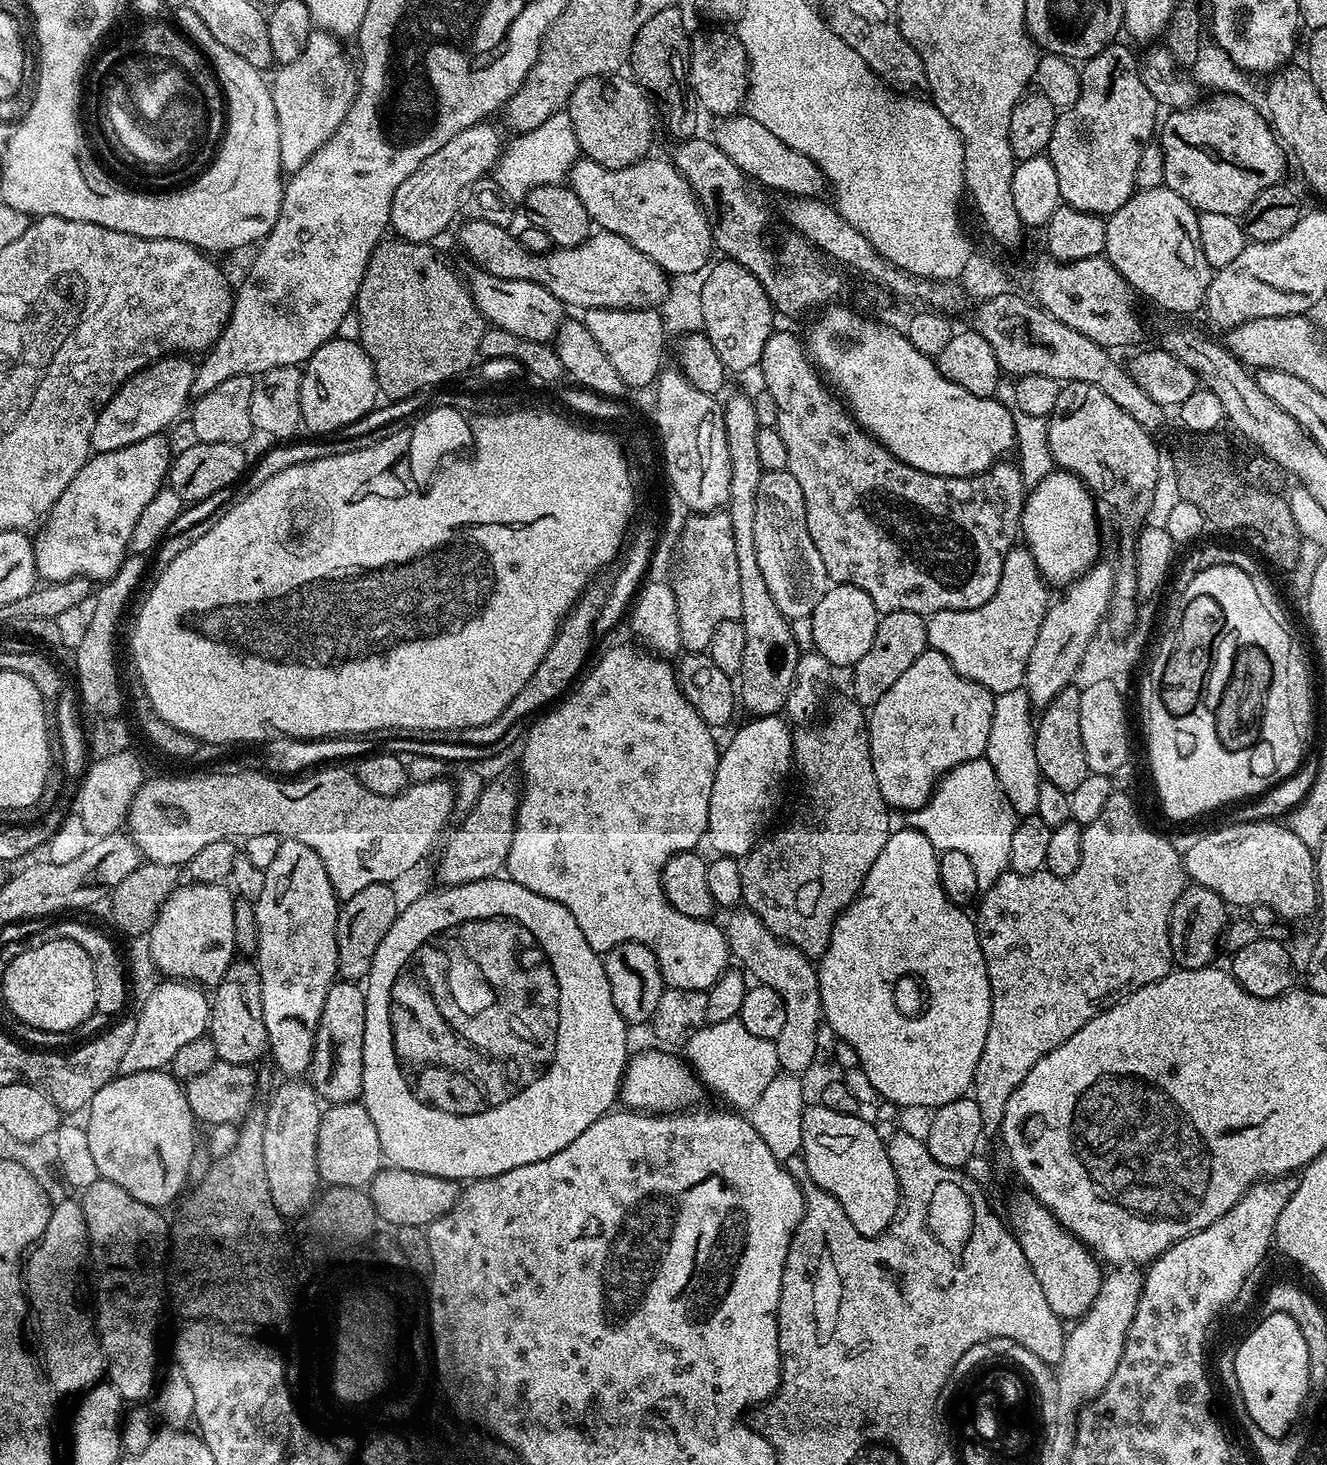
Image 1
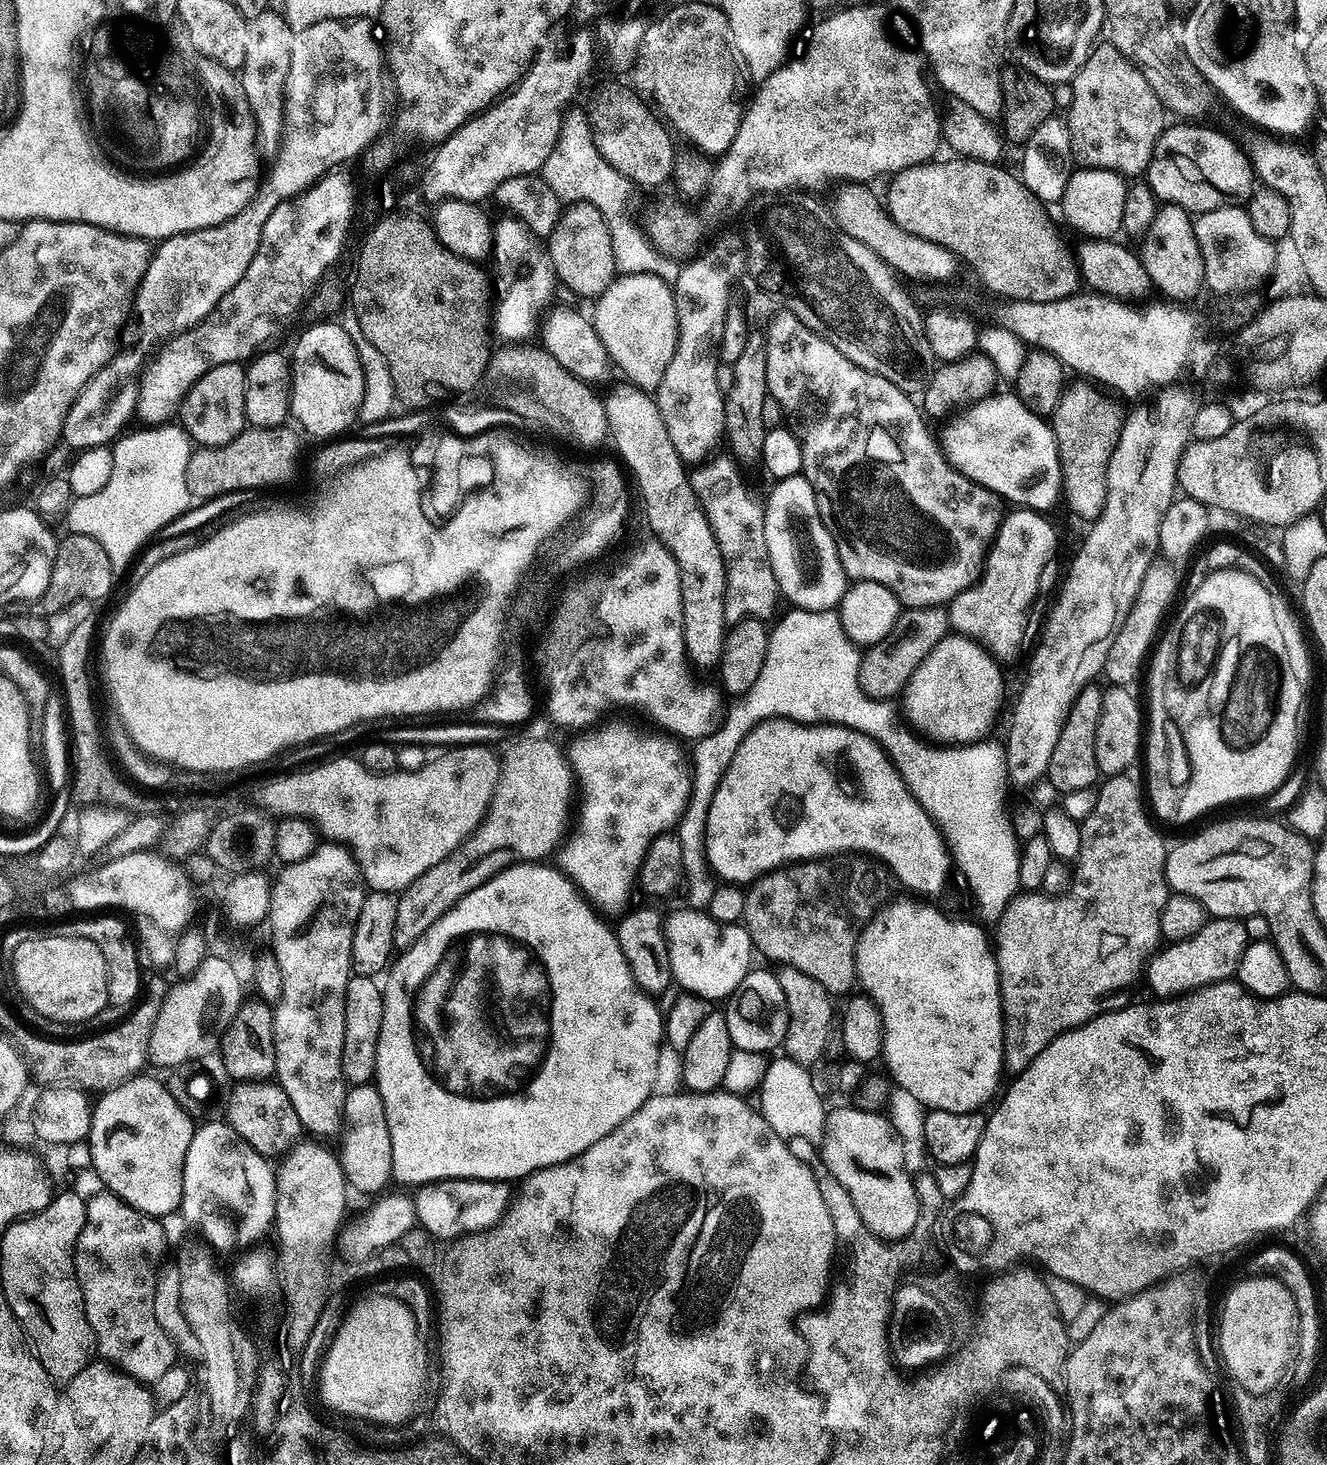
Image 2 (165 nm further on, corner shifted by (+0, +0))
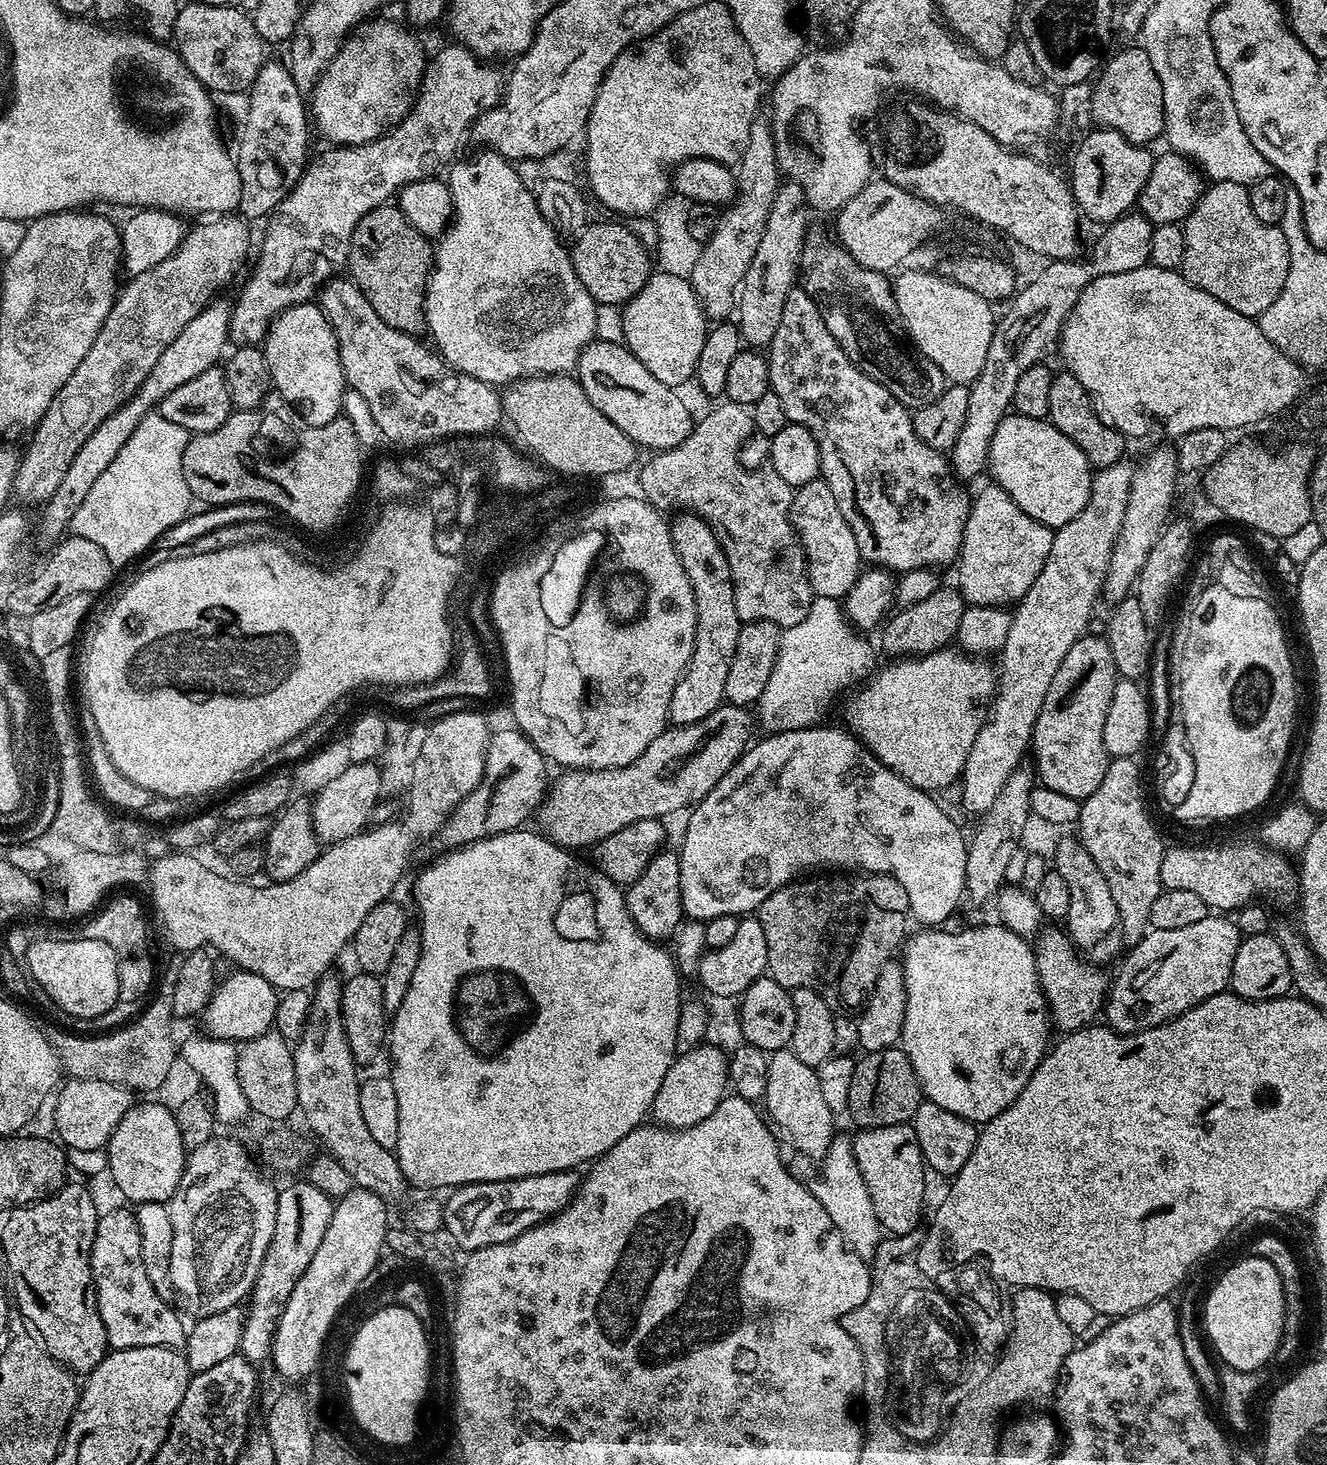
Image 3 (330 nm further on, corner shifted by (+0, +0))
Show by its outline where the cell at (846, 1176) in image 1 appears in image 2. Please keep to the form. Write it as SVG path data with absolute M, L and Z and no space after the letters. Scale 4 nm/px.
M851 1106L831 1109L825 1115L824 1137L818 1147L823 1168L850 1194L850 1202L854 1202L868 1232L889 1242L917 1231L922 1215L920 1196L912 1185L913 1173L903 1165L902 1146L887 1115Z

